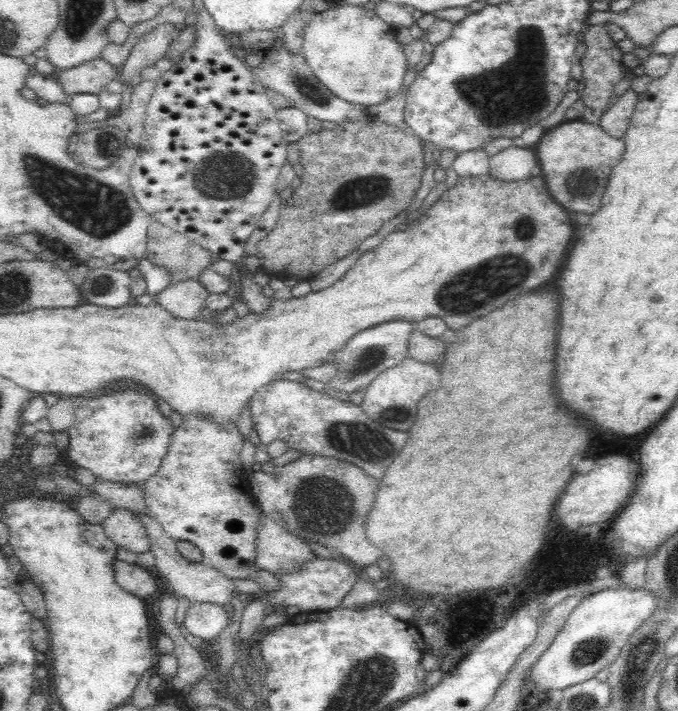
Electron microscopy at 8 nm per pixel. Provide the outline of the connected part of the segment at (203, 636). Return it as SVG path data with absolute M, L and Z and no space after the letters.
M212 602L192 604L184 620L188 632L204 642L218 638L230 626L228 622L232 622L232 614L224 606Z

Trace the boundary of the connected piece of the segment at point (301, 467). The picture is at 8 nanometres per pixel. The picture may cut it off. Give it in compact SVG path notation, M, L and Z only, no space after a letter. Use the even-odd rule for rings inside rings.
M300 456L278 468L276 474L270 474L270 470L250 472L248 478L250 482L246 488L260 502L262 512L290 534L302 538L306 544L326 546L328 550L344 556L344 560L360 572L382 558L382 550L370 544L364 536L364 524L380 486L364 470L334 458Z

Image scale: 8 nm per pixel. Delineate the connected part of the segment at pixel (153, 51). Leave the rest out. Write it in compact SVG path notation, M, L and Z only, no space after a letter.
M160 26L156 30L152 30L150 34L146 34L134 48L130 58L120 66L120 82L130 88L136 88L144 78L142 78L142 70L150 68L150 66L160 66L162 62L166 62L166 52L170 48L170 44L178 38L178 30L176 26Z

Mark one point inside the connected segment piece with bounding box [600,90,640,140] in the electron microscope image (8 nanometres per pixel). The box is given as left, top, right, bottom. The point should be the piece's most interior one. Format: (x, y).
(617, 118)

